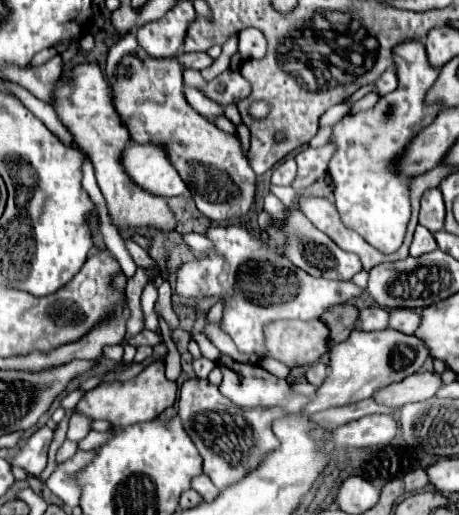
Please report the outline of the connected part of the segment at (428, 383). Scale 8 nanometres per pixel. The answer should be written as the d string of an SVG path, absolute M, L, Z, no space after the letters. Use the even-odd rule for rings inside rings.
M418 371L412 377L398 381L396 385L388 385L388 389L380 389L380 393L376 393L376 397L372 399L380 405L400 409L406 403L426 401L428 397L434 397L440 387L442 387L442 381L436 373Z

